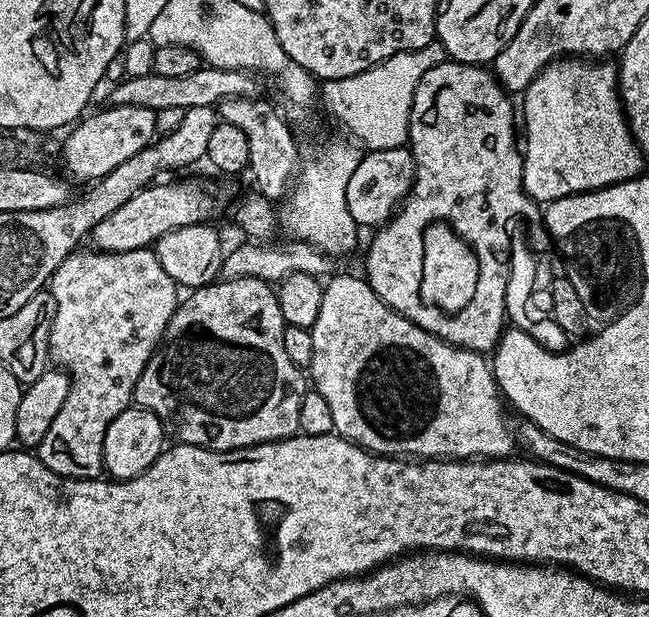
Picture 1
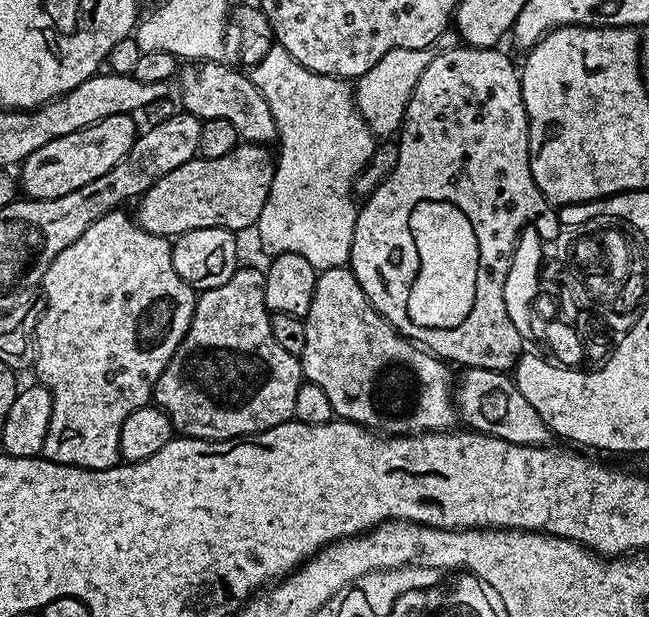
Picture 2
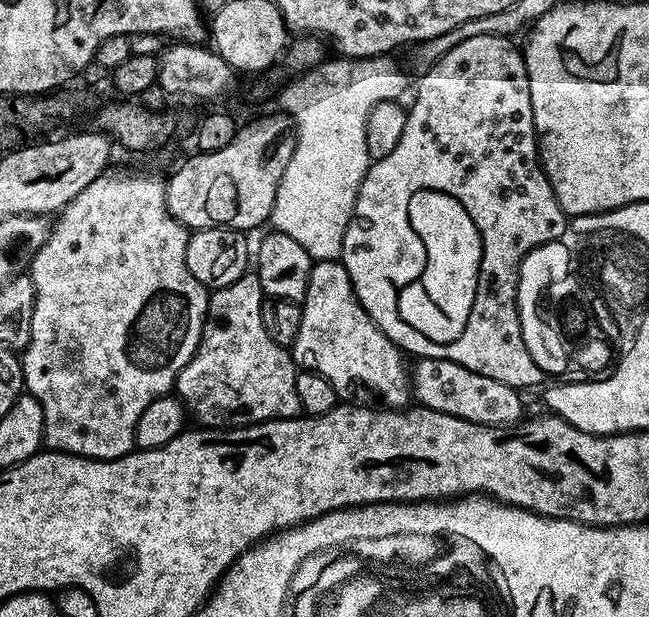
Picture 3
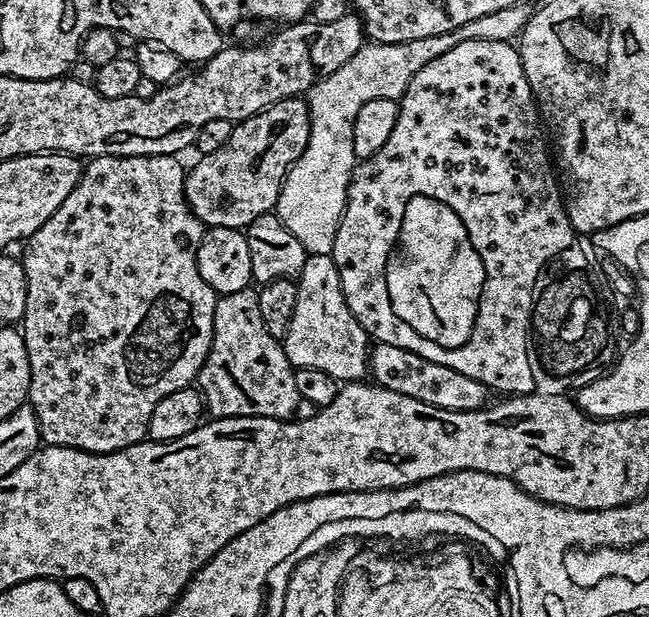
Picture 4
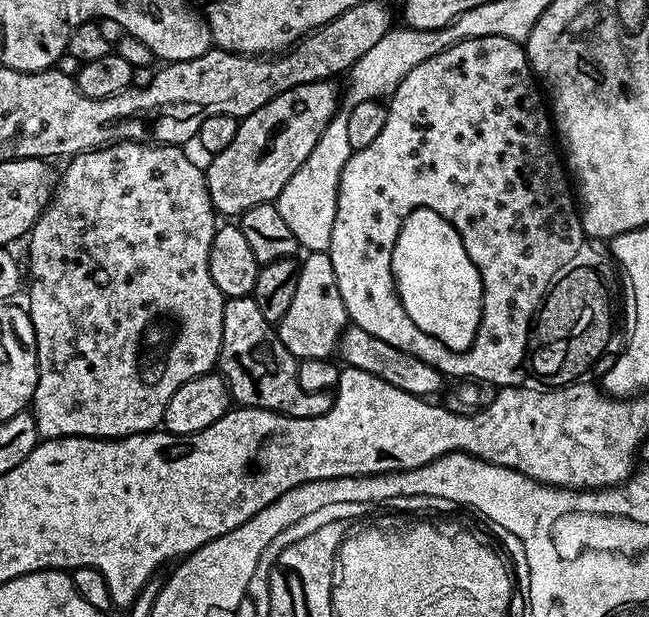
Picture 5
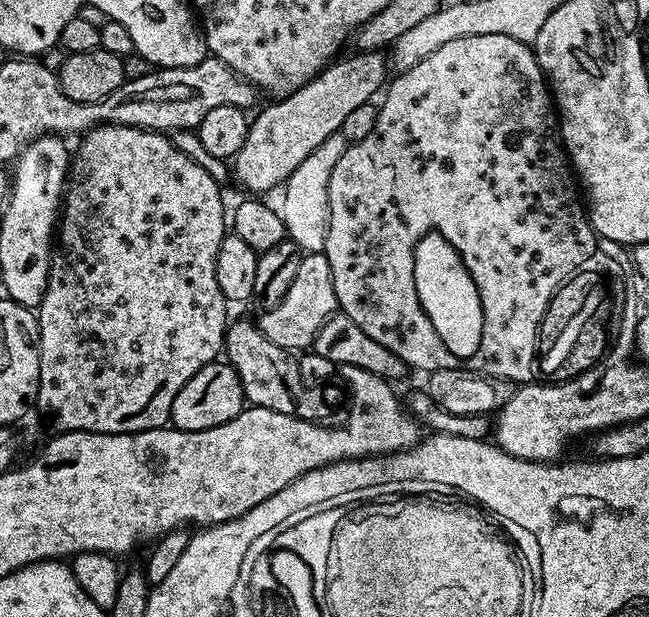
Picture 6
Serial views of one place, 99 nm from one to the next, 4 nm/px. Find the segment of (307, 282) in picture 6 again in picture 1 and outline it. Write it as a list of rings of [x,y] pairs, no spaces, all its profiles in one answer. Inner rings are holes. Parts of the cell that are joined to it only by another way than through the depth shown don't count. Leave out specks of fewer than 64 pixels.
[[[333,275],[323,285],[322,307],[318,310],[318,318],[310,329],[314,338],[314,358],[310,365],[314,391],[326,398],[326,406],[330,406],[330,418],[334,418],[335,435],[357,444],[360,448],[378,456],[393,458],[427,458],[430,460],[470,460],[473,458],[508,458],[513,455],[512,447],[517,447],[518,441],[514,435],[513,425],[508,425],[504,417],[505,405],[502,403],[502,393],[496,386],[496,377],[492,375],[491,363],[481,353],[472,352],[468,348],[459,348],[456,344],[447,344],[434,334],[422,330],[414,322],[410,322],[402,314],[398,314],[368,284],[367,279],[356,276]]]

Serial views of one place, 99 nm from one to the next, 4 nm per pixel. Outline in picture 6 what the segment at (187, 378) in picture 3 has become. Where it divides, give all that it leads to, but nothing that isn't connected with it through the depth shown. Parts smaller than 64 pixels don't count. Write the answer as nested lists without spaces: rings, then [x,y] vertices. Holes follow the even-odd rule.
[[[233,319],[224,333],[224,352],[227,363],[232,365],[242,382],[244,398],[249,405],[278,410],[278,414],[290,414],[303,420],[317,419],[316,407],[324,400],[320,393],[323,391],[306,383],[300,373],[297,357],[270,342],[270,338],[262,334],[259,323]]]

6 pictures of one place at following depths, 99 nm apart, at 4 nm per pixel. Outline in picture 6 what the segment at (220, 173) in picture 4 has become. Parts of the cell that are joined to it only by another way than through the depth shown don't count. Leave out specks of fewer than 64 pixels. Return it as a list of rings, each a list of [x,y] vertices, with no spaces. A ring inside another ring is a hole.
[[[353,51],[353,56],[337,59],[323,68],[312,80],[287,96],[273,99],[255,117],[251,117],[246,142],[234,157],[234,180],[248,194],[264,194],[271,188],[279,189],[294,171],[330,134],[340,131],[342,122],[358,106],[369,103],[376,91],[379,93],[389,79],[390,64],[383,51]]]

